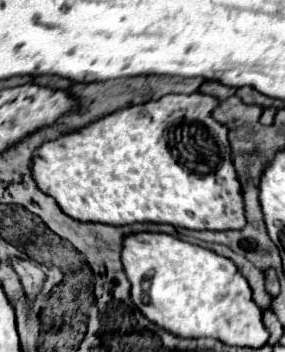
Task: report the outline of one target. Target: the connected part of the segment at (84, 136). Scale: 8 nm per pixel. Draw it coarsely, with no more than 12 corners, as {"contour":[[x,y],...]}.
{"contour":[[166,95],[44,143],[66,215],[246,225],[216,97]]}

